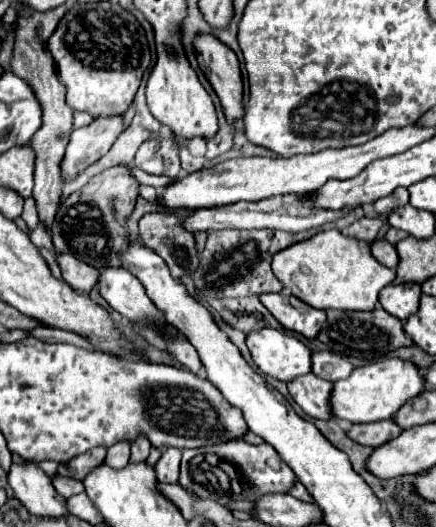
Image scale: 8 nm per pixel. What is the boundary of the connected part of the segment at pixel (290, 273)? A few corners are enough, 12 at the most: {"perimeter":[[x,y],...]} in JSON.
{"perimeter":[[319,232],[273,272],[321,310],[371,310],[395,270],[369,242]]}

